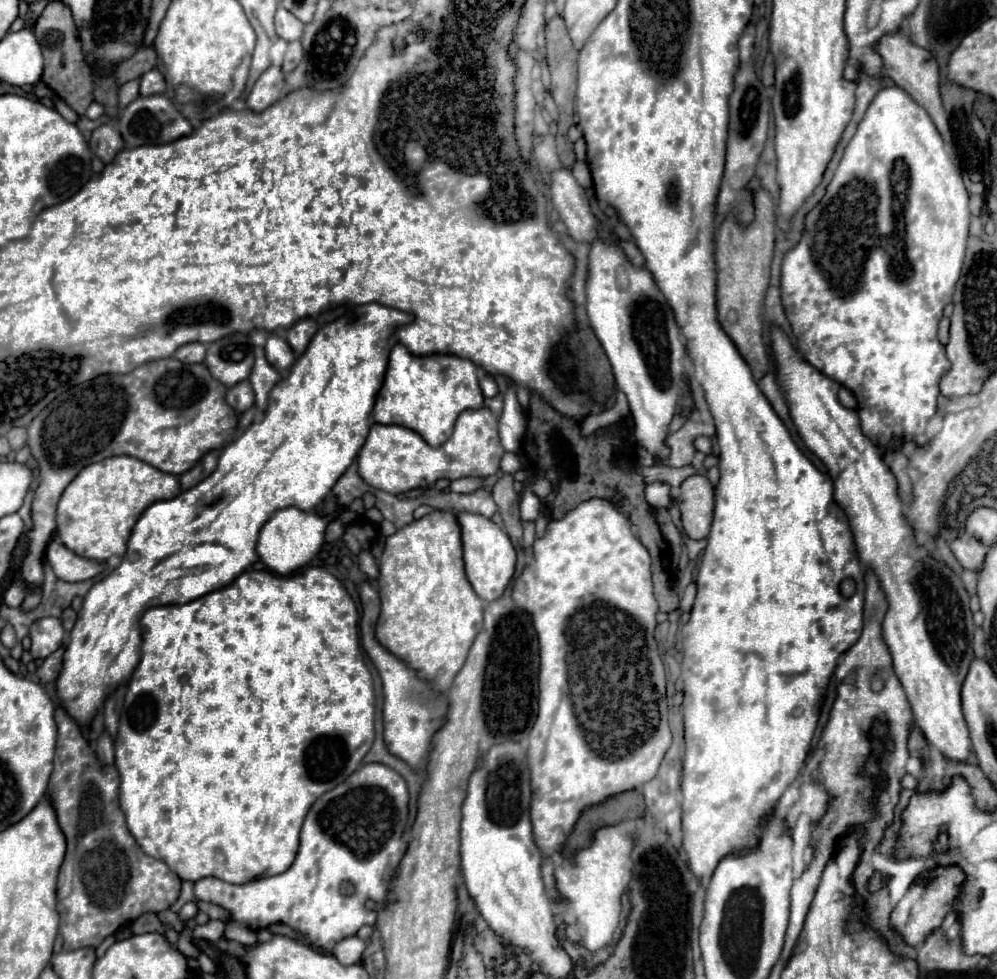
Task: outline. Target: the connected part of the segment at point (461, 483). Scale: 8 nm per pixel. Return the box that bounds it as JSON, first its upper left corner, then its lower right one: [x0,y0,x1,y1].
[451,478,485,494]

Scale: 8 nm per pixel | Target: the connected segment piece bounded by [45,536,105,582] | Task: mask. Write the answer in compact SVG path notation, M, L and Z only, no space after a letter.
M57 536L49 542L45 558L51 564L57 578L65 582L83 582L105 570L103 562L87 560L77 556L75 552L69 552L69 548L65 548Z

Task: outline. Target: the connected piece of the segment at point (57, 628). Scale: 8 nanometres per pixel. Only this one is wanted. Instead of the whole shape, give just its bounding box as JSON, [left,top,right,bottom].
[29,618,63,658]

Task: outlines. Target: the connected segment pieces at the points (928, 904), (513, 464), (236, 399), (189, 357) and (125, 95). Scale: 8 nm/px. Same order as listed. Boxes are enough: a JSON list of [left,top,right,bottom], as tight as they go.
[[891,868,961,946],[501,454,521,474],[225,380,255,414],[175,342,205,364],[121,78,139,108]]

